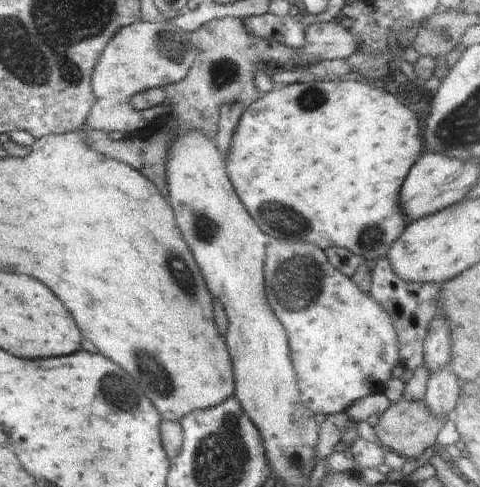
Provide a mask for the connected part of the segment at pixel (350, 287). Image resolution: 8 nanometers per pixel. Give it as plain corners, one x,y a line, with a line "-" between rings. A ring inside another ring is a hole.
273,238
271,244
267,246
267,258
264,259
264,290
272,312
281,320
281,324
287,328
287,332
291,334
291,360
297,372
297,382
299,382
299,390
301,390
301,398
305,400
305,406
311,410
315,416
317,414
335,415
343,411
347,411
356,401
375,394
382,394
385,391
386,382
390,380
393,370
399,366
403,366
399,351
398,337
392,324
389,314
375,301
370,298
369,294
362,292
359,286
346,276
337,271
327,259
325,252
310,243
289,240
277,240

